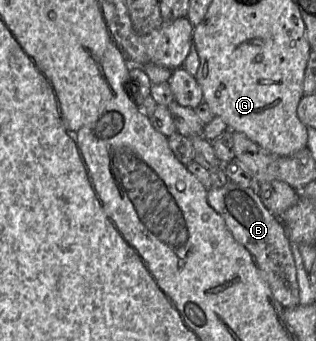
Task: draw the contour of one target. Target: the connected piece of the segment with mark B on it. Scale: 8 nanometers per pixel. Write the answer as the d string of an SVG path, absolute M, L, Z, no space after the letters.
M228 181L219 188L207 191L208 204L224 219L228 230L235 240L243 245L267 281L274 298L284 308L299 305L299 285L291 244L281 221L263 204L256 185L242 187Z

